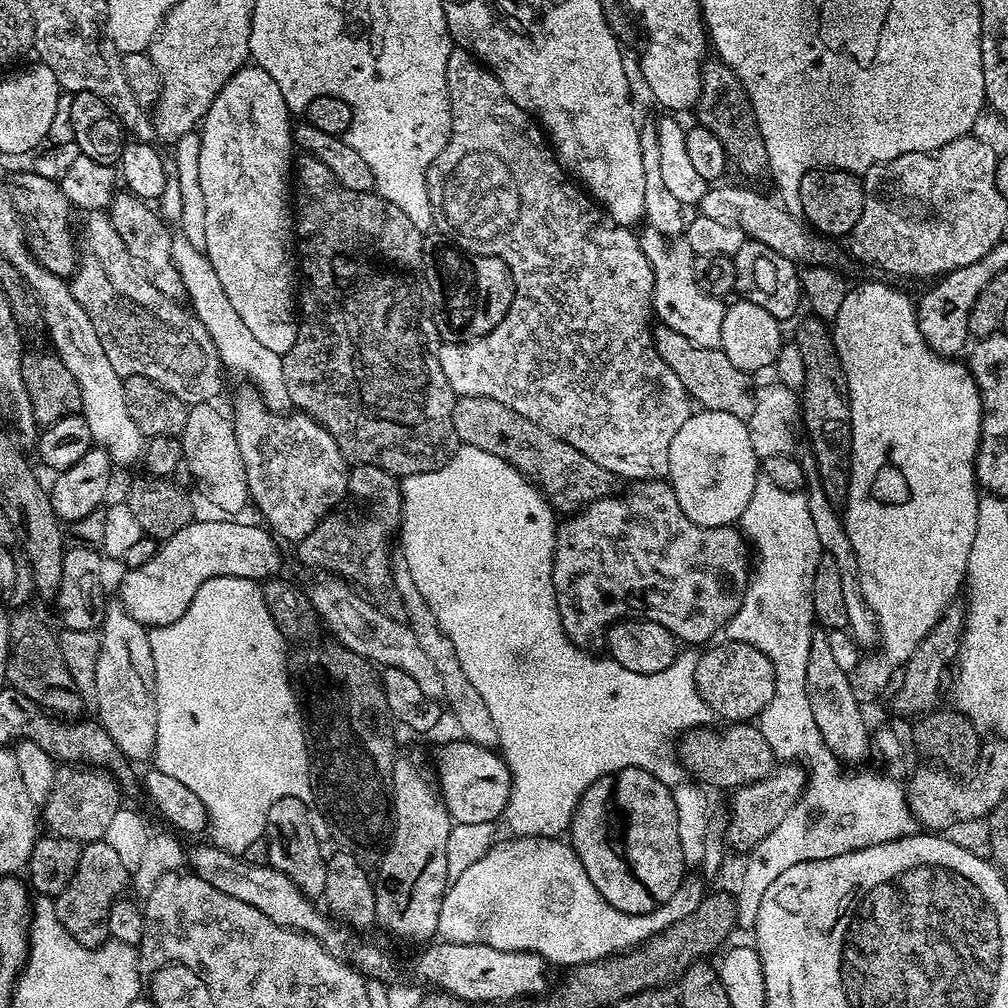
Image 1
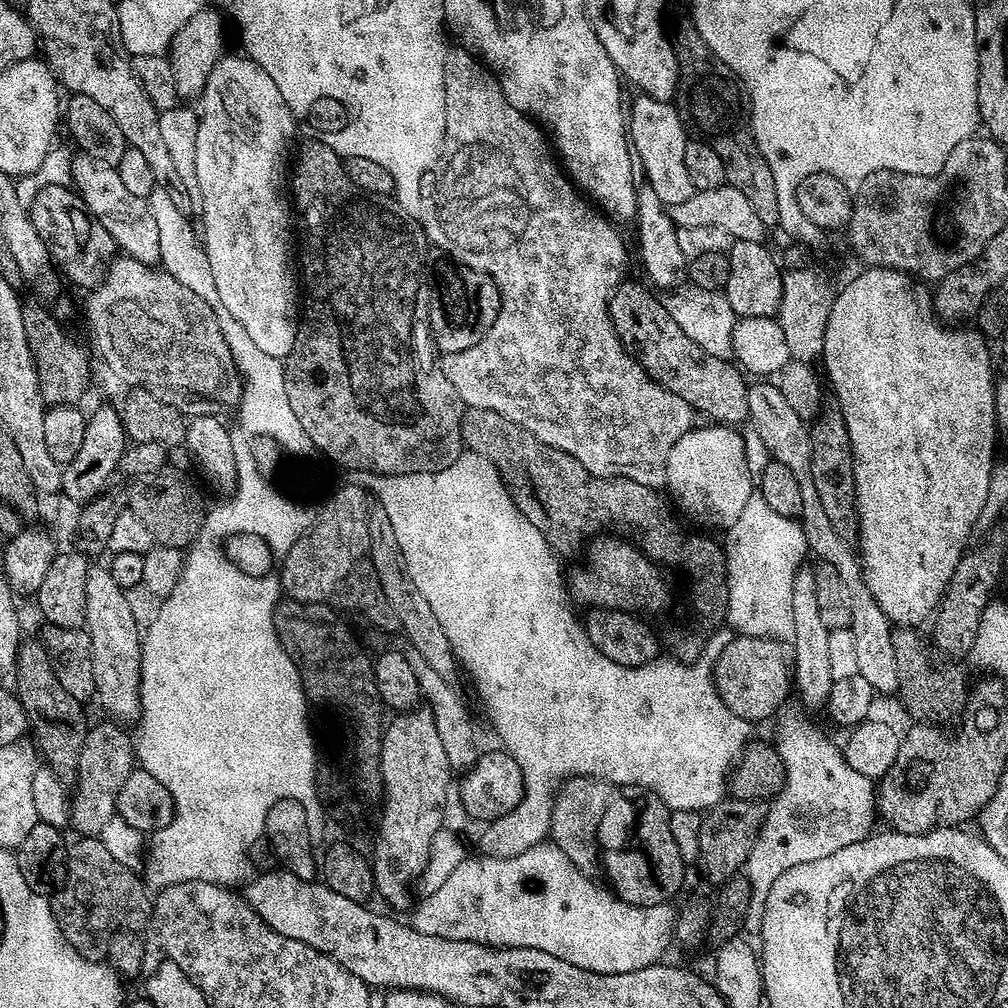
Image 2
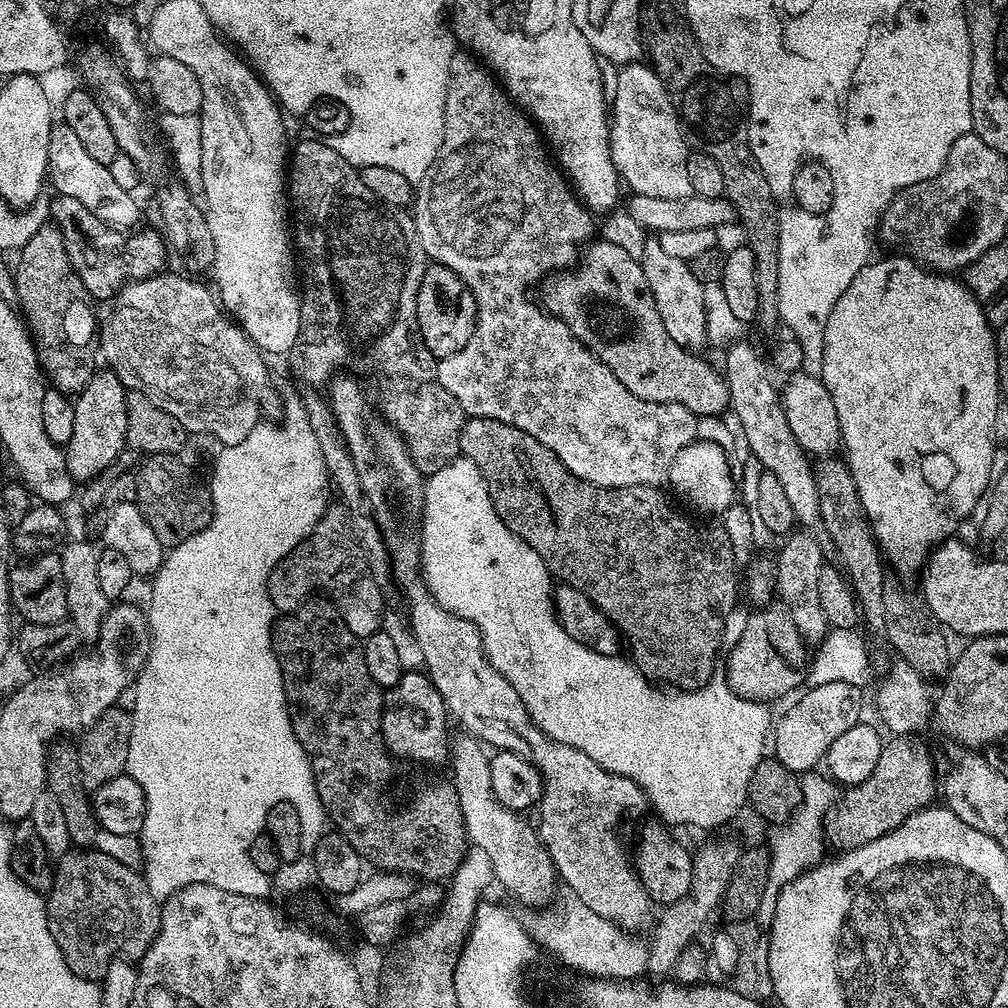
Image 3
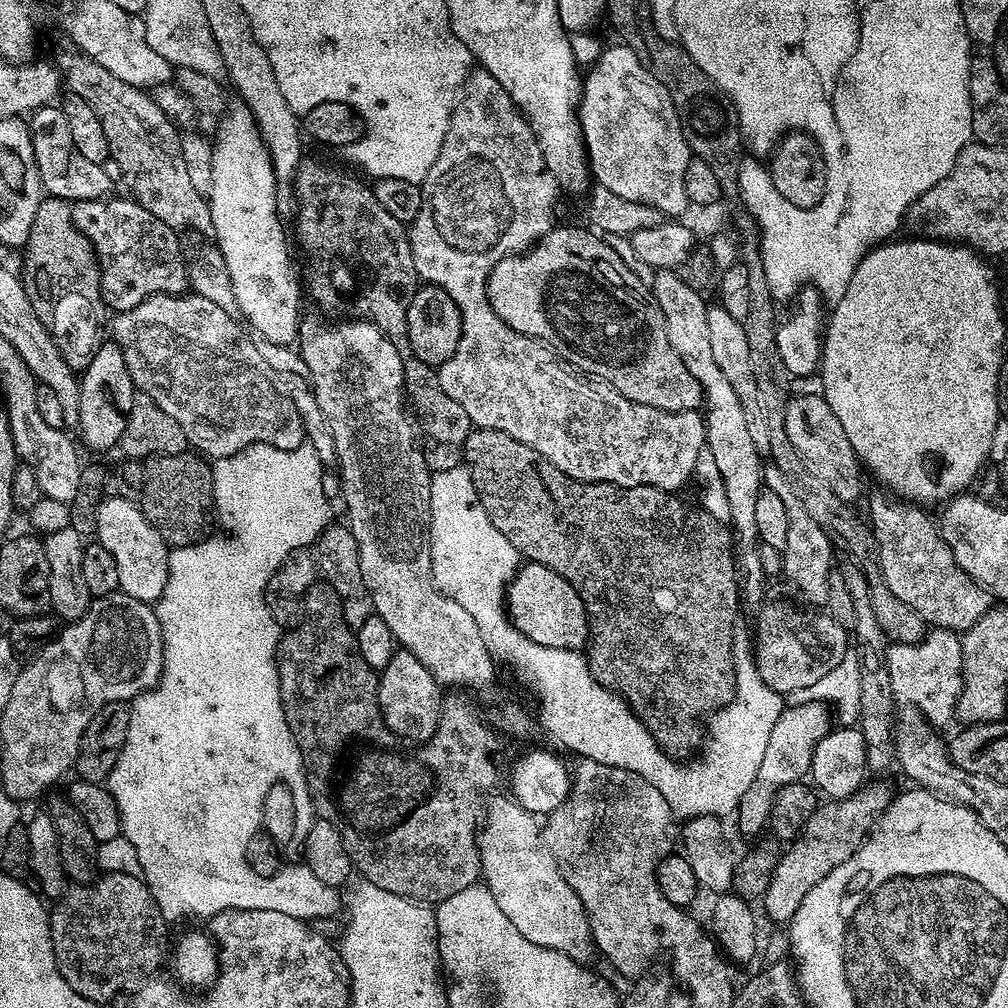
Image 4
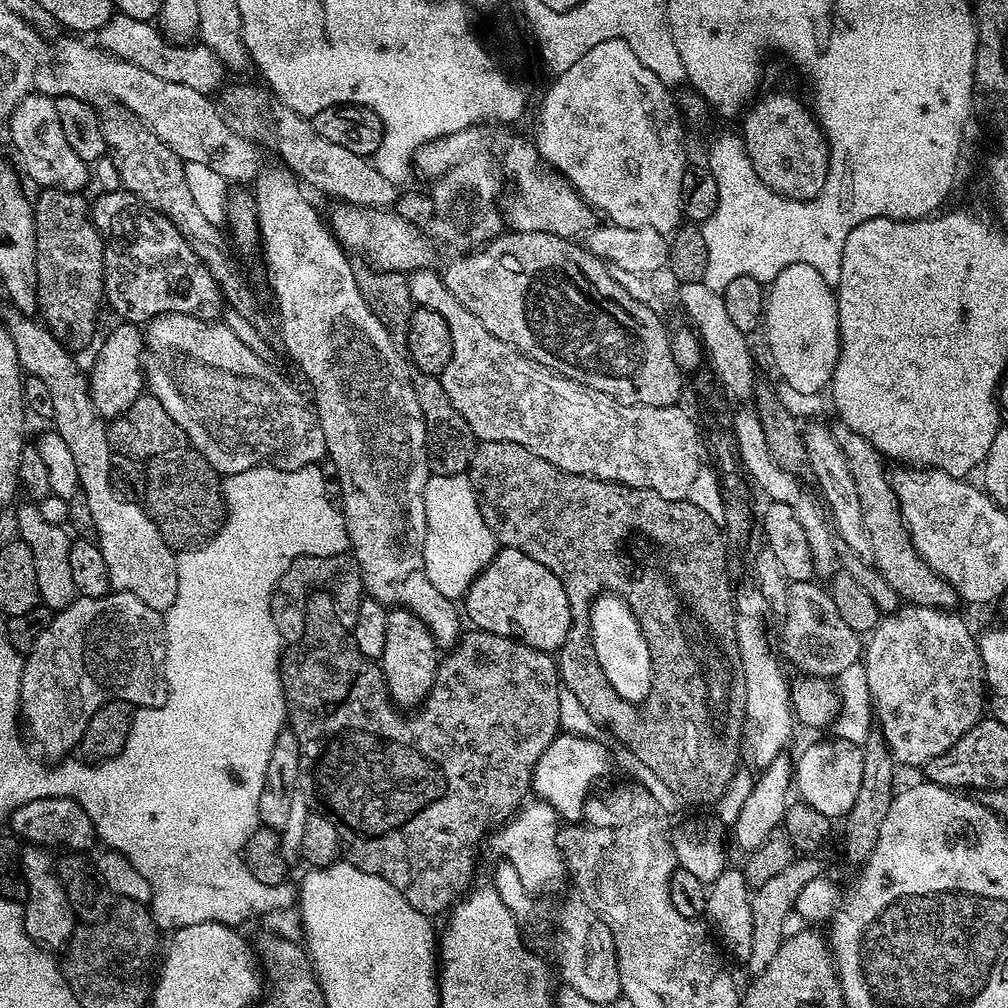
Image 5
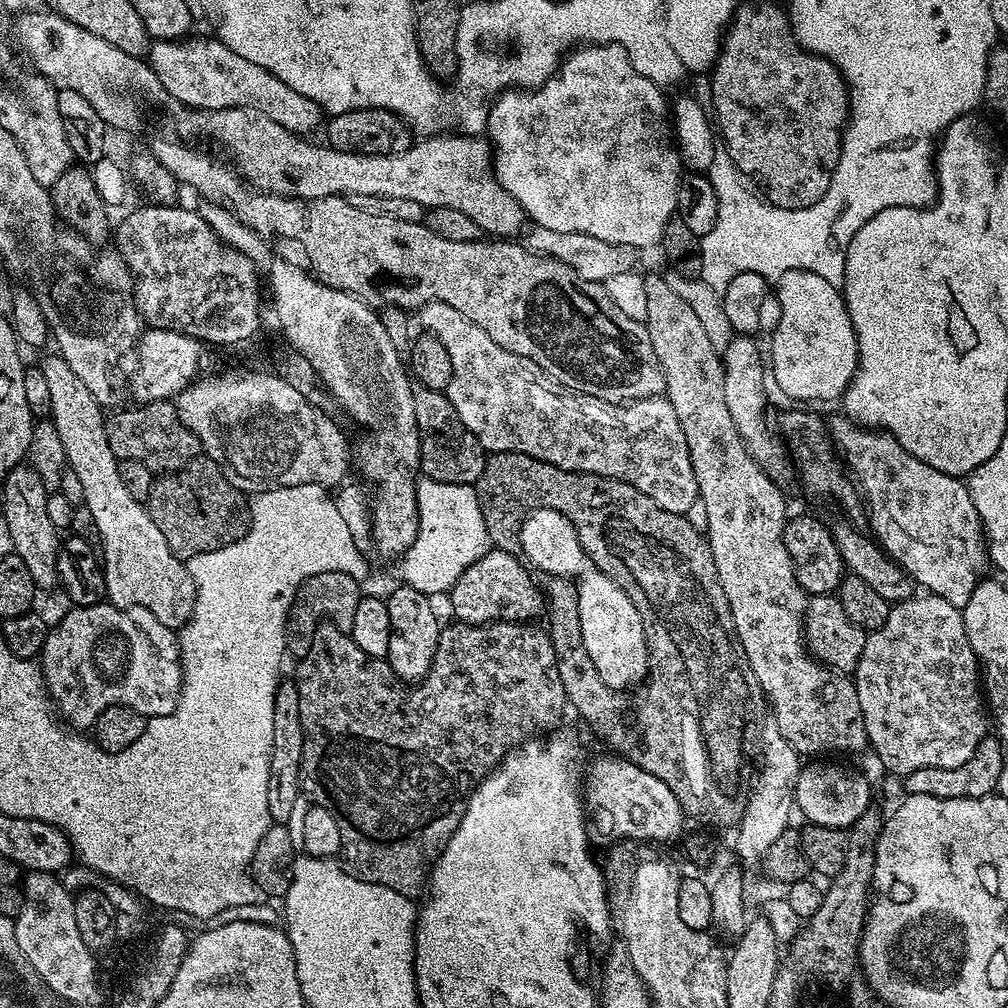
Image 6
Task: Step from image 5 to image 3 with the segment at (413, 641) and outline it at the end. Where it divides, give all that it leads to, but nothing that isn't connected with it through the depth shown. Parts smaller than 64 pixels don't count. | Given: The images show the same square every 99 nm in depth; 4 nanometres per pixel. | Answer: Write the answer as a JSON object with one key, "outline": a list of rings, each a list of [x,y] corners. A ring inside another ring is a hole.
{"outline":[[[404,671],[396,685],[387,689],[382,701],[381,732],[384,735],[384,747],[393,757],[405,756],[416,764],[440,764],[449,759],[448,707],[442,702],[442,694],[434,690],[434,682],[430,682],[423,671]]]}

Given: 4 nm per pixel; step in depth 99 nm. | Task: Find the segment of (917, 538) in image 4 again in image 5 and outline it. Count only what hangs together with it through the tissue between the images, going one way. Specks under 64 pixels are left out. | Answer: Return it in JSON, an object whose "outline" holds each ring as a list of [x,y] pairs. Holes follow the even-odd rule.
{"outline":[[[839,422],[833,424],[830,431],[850,466],[850,474],[858,490],[858,502],[862,502],[862,522],[866,526],[866,534],[870,534],[872,547],[870,560],[876,571],[882,574],[882,578],[886,578],[886,582],[890,582],[890,586],[894,586],[901,601],[927,608],[955,609],[957,607],[955,604],[958,604],[956,591],[916,553],[912,539],[908,537],[900,513],[900,504],[896,501],[886,468],[884,472],[885,457],[881,456],[873,444],[866,442],[862,434],[854,434],[850,426]]]}

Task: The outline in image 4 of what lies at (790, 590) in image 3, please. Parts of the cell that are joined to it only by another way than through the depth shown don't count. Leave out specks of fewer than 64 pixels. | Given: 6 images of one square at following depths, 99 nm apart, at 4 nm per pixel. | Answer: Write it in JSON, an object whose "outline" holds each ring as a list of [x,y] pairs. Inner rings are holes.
{"outline":[[[769,463],[762,472],[763,487],[774,490],[778,498],[782,498],[782,503],[786,506],[786,518],[790,518],[790,530],[786,530],[786,546],[782,553],[784,559],[784,572],[788,575],[788,580],[809,600],[818,606],[826,605],[826,590],[830,590],[830,574],[834,571],[832,564],[832,548],[834,541],[828,533],[810,518],[810,513],[802,506],[802,501],[794,495],[794,489],[790,487],[790,482],[778,470],[778,466]]]}

